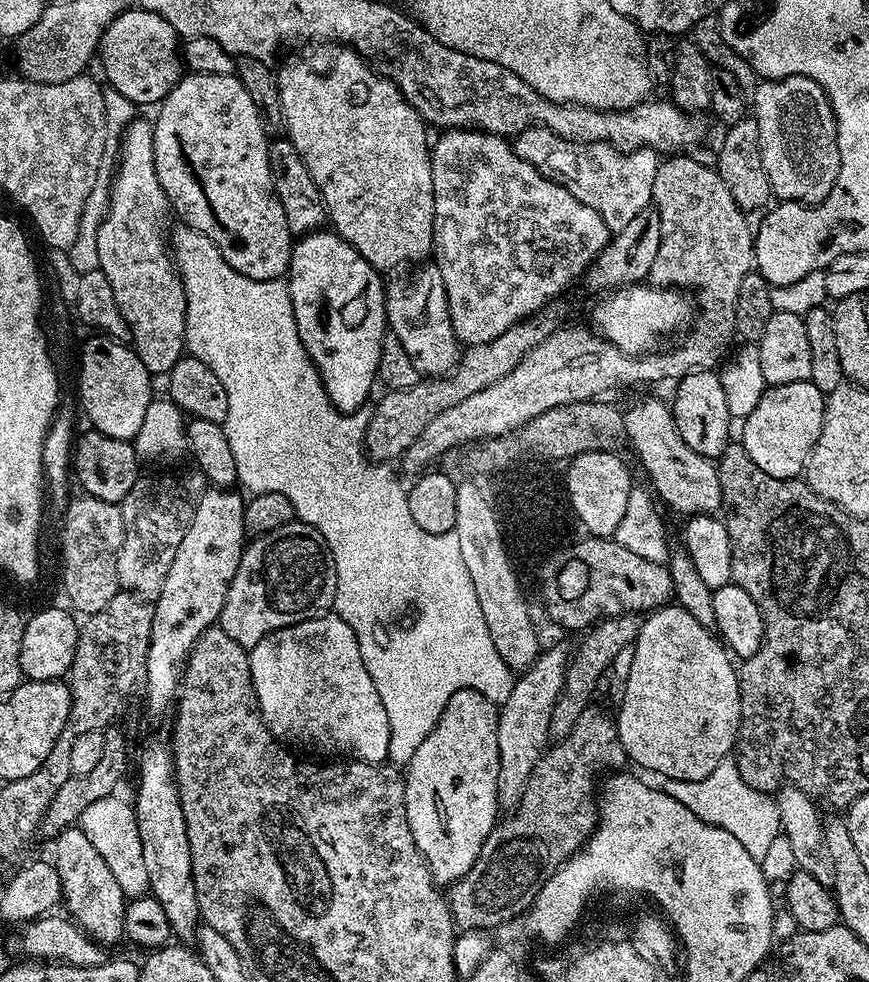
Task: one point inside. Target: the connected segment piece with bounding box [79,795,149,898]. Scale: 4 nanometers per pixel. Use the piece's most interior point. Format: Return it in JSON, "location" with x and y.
{"location":[111,825]}

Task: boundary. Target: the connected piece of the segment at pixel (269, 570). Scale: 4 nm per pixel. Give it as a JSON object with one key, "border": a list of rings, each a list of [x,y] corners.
{"border":[[[284,536],[276,540],[256,560],[251,568],[248,562],[241,563],[236,577],[226,594],[224,609],[220,611],[219,627],[234,642],[250,650],[264,636],[278,632],[281,628],[290,628],[307,620],[317,620],[319,616],[331,613],[336,603],[336,567],[328,546],[323,540],[312,536]]]}

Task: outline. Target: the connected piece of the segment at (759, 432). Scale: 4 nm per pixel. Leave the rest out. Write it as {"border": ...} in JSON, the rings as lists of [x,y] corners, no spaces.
{"border":[[[811,380],[769,387],[753,412],[742,420],[742,443],[754,466],[770,474],[770,478],[795,481],[796,475],[805,471],[818,434],[822,434],[825,403],[825,393],[820,392]]]}

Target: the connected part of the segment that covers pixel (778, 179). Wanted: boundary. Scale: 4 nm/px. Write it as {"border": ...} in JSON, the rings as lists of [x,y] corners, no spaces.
{"border":[[[785,76],[783,80],[765,79],[757,83],[754,93],[754,119],[758,126],[758,138],[762,150],[762,166],[766,166],[766,174],[772,183],[772,194],[780,202],[799,202],[805,206],[819,204],[832,193],[832,187],[836,185],[838,170],[840,169],[840,151],[838,150],[838,134],[836,133],[836,116],[832,112],[832,104],[828,101],[827,94],[808,76]]]}

